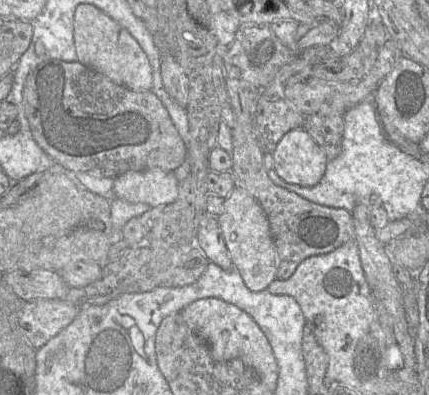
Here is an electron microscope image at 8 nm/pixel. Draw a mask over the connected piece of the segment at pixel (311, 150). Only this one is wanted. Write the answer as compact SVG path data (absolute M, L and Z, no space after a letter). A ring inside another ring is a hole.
M303 128L288 131L272 155L276 174L287 183L300 186L318 184L328 162L323 150Z

